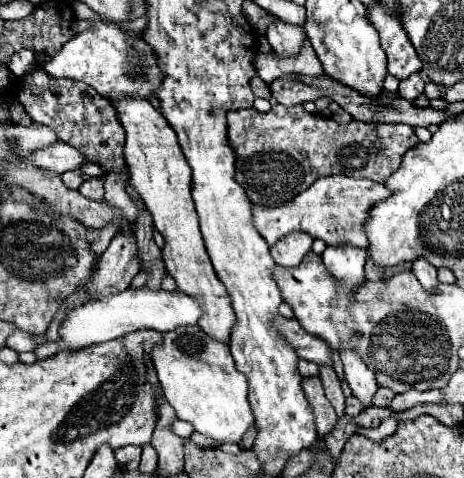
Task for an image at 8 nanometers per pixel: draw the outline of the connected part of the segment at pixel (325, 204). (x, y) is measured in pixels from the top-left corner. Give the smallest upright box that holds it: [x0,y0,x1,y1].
[254,176,390,248]

